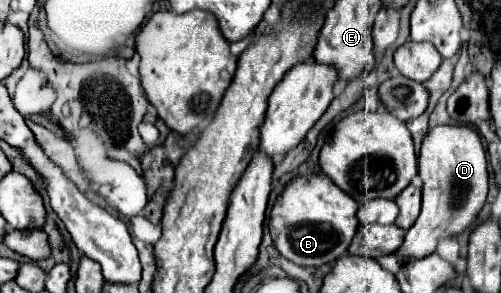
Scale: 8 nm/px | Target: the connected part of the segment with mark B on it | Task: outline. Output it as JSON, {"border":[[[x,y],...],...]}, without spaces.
{"border":[[[318,173],[310,177],[294,177],[272,205],[268,229],[274,247],[282,257],[296,265],[320,267],[334,263],[346,253],[360,225],[356,211],[358,203],[340,187],[336,187],[336,183],[332,183],[332,179],[328,179],[326,175]]]}

